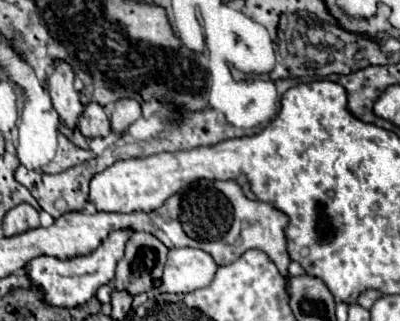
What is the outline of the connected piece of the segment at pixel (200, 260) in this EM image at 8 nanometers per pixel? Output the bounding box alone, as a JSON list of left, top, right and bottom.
[159,248,217,292]

